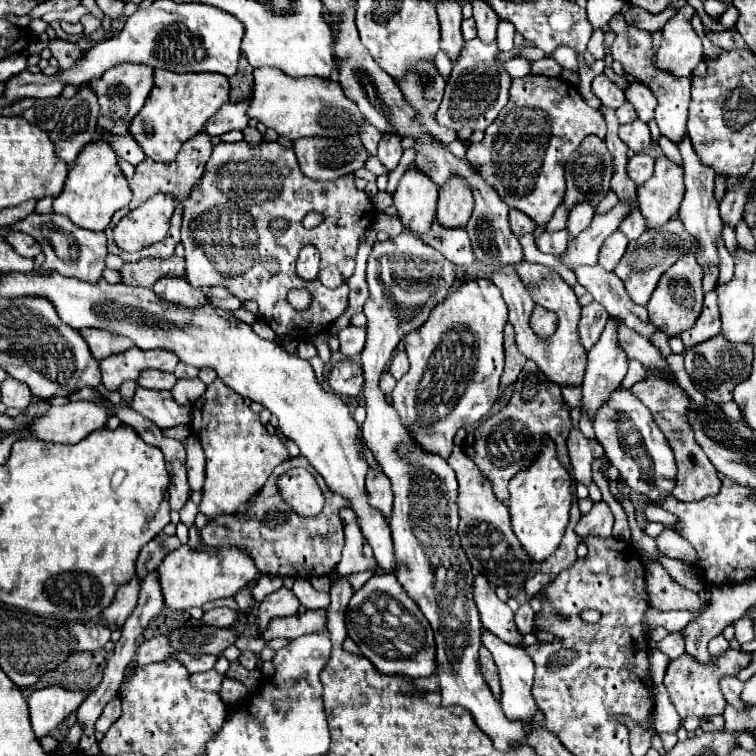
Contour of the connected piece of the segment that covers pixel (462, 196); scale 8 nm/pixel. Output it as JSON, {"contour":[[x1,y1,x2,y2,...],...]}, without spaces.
{"contour":[[462,177,450,179,440,187,440,199,436,209,436,219,442,227,466,227,472,215,472,191]]}

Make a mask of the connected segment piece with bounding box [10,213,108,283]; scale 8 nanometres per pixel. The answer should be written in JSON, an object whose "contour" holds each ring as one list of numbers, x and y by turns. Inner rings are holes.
{"contour":[[32,213,26,219,14,223,10,229,28,233,42,245,42,251,46,255,44,267,50,267,56,273,66,277,84,279,86,283,98,283,102,279,102,273,106,269,106,255,108,255,104,233,94,233,94,231,76,227,70,223,68,217,56,215,56,213,50,213,50,215]]}

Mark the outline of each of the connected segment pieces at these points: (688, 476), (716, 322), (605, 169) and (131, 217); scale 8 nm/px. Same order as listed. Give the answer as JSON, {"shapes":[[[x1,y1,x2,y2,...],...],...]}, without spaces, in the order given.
{"shapes":[[[654,375,650,379,638,381,632,387,632,393,636,393,638,399,652,411,652,417,654,417,656,425,664,431,664,435,666,435,666,439,668,439,668,443,670,443,670,447,676,455,676,463,678,463,678,483,676,483,676,489,674,489,676,499,680,499,680,501,700,501,708,495,716,495,720,491,718,471,712,467,706,453,694,441,694,435,692,435,690,425,686,421,688,395,676,383,662,381]],[[710,291,704,297,704,307,696,323,680,337,684,341,684,349,688,351,688,347,696,347,696,343,704,343,704,339,710,339,718,333,720,333,720,311,716,305,716,291]],[[594,135,586,137,582,141,582,145,570,155,568,163,566,163,566,195,564,195,564,205,568,209,572,209,576,203,586,201,586,195,596,195,602,189,602,195,606,195,610,191,610,181,612,177,612,155,606,149,606,143]],[[154,195,138,209,130,211,114,227,114,241,122,251,140,251,165,237,174,212,170,195]]]}

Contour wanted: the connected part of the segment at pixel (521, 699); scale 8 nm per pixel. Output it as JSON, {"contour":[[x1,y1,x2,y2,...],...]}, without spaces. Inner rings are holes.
{"contour":[[482,631,482,645,494,655,498,673,500,673,500,681,502,681,502,709,506,713,506,717,510,721,518,721,524,727,524,733,530,735,532,725,538,721,540,717,540,709,536,707,536,701,532,699,532,679,534,679,534,663,530,659,530,655,516,645,508,645,504,641,500,641,498,637,494,637,488,631]]}

